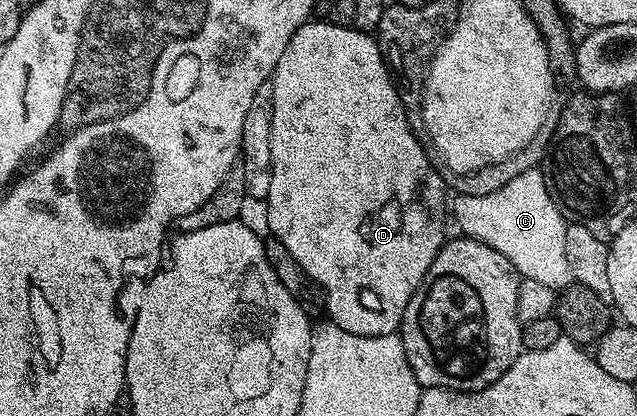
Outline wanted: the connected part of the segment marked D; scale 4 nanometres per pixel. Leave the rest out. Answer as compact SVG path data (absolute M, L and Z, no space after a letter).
M313 18L287 42L287 50L275 66L271 77L273 82L273 113L271 114L271 190L267 197L267 222L272 236L279 238L287 251L295 257L295 262L303 266L303 270L323 293L323 308L328 319L338 324L343 330L360 336L392 336L400 329L403 310L407 310L407 302L415 294L415 290L423 282L427 270L431 270L431 262L439 254L441 245L447 239L445 233L445 216L447 220L447 185L433 163L426 145L418 140L411 127L410 114L401 105L397 86L376 39L370 33L361 31L356 26L344 28L330 24L328 19Z

